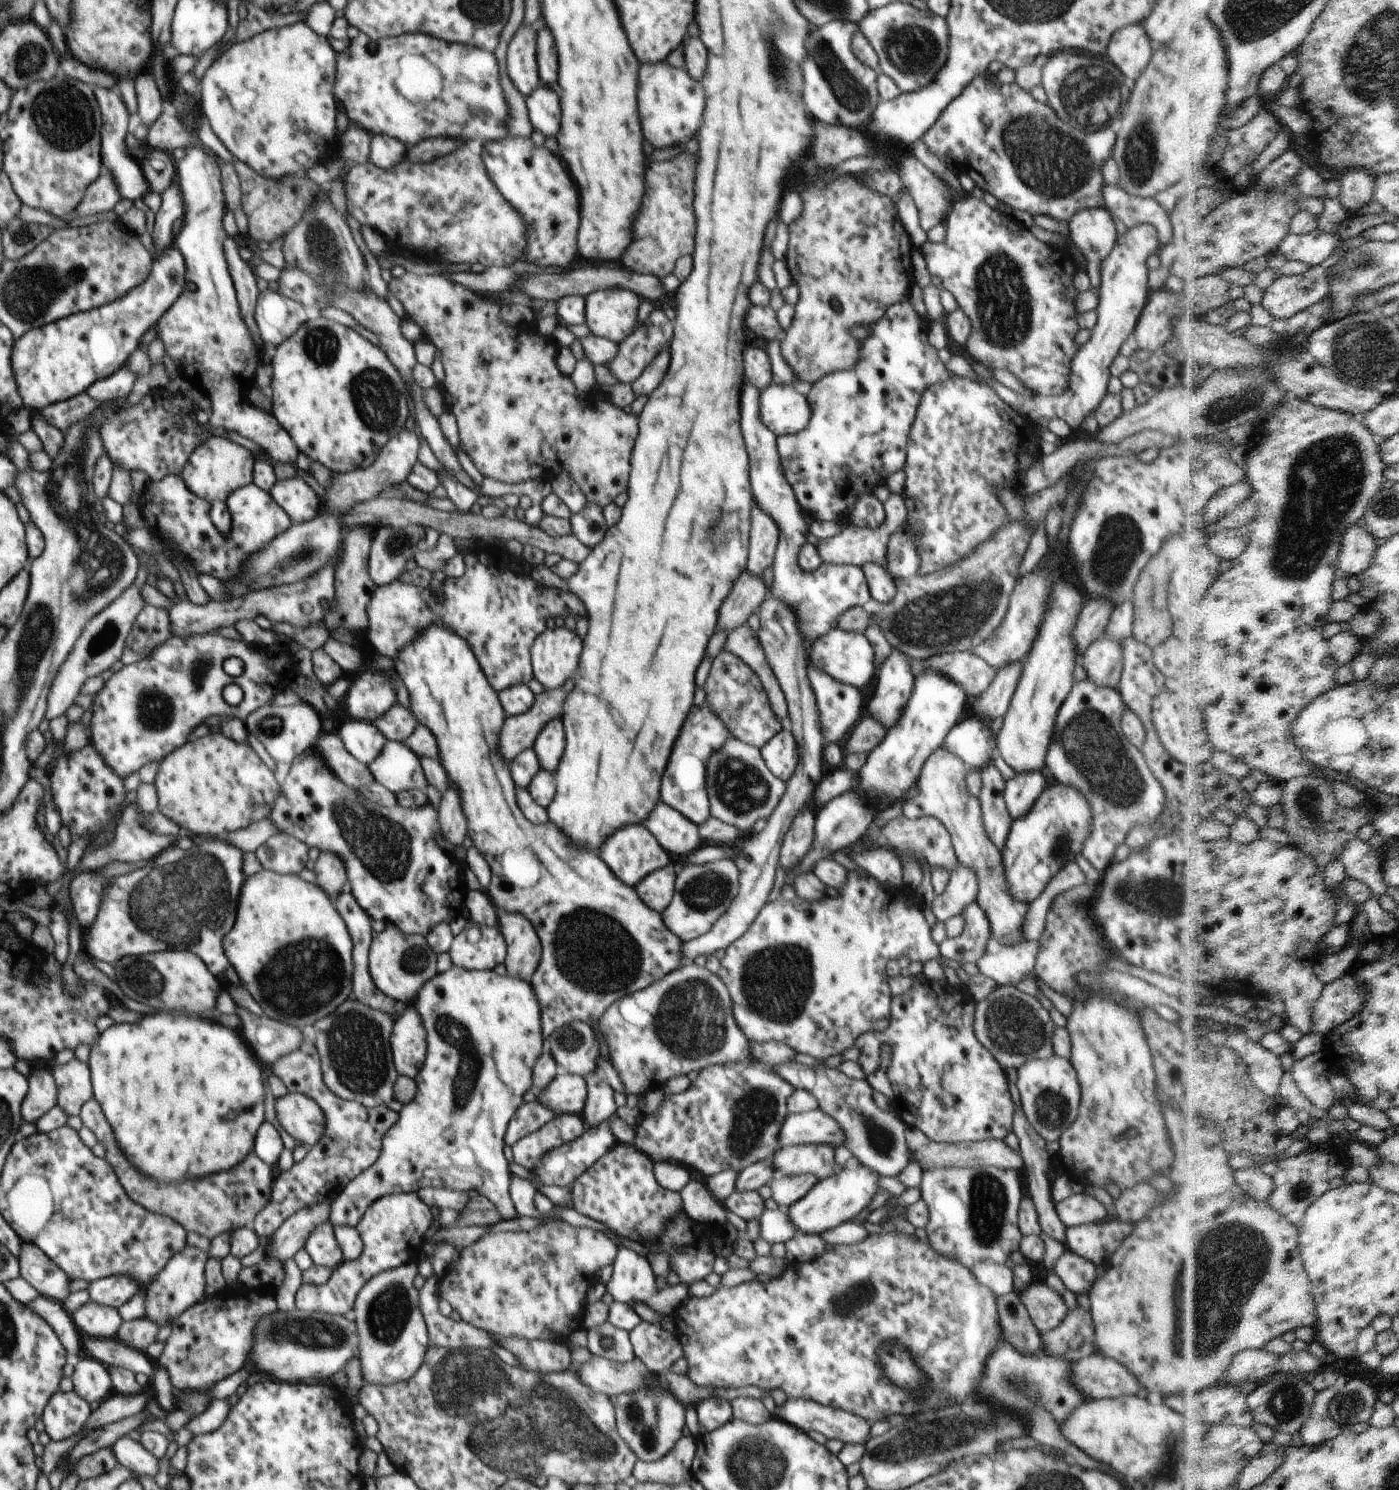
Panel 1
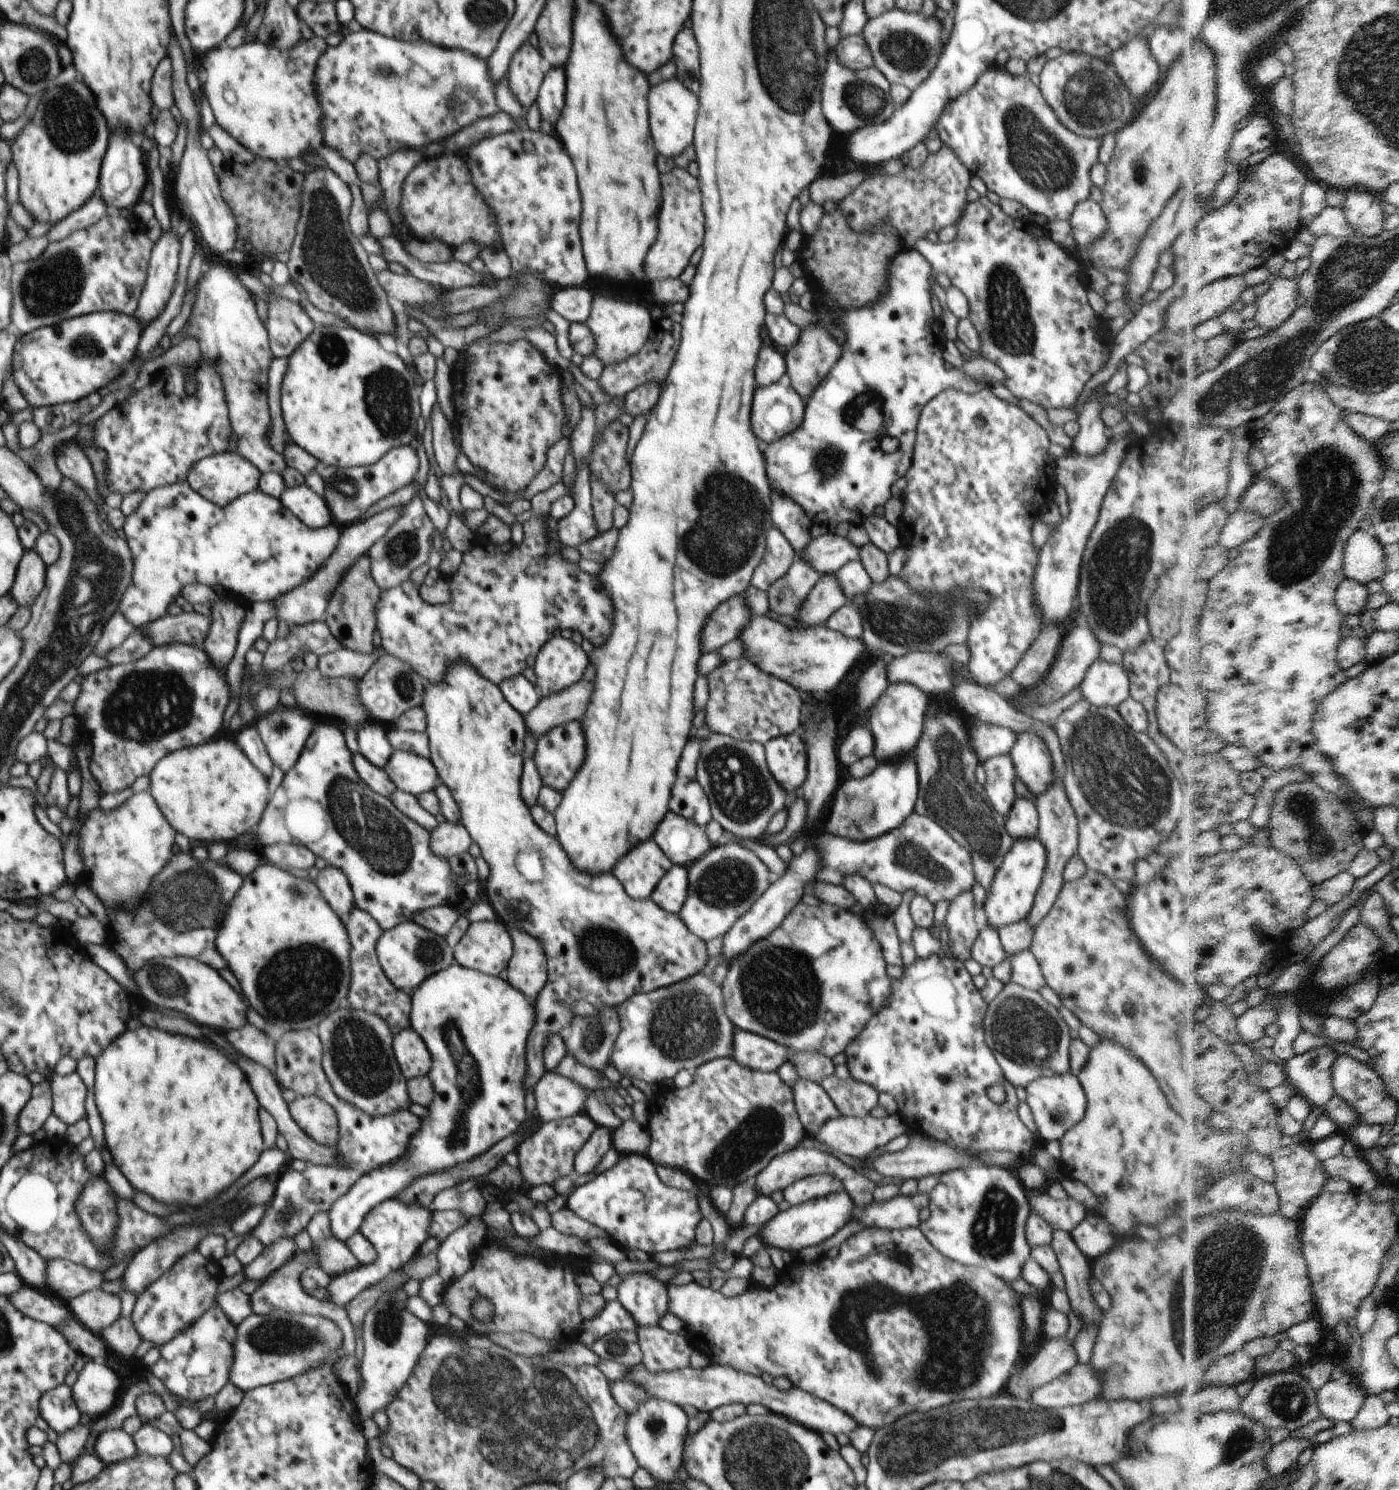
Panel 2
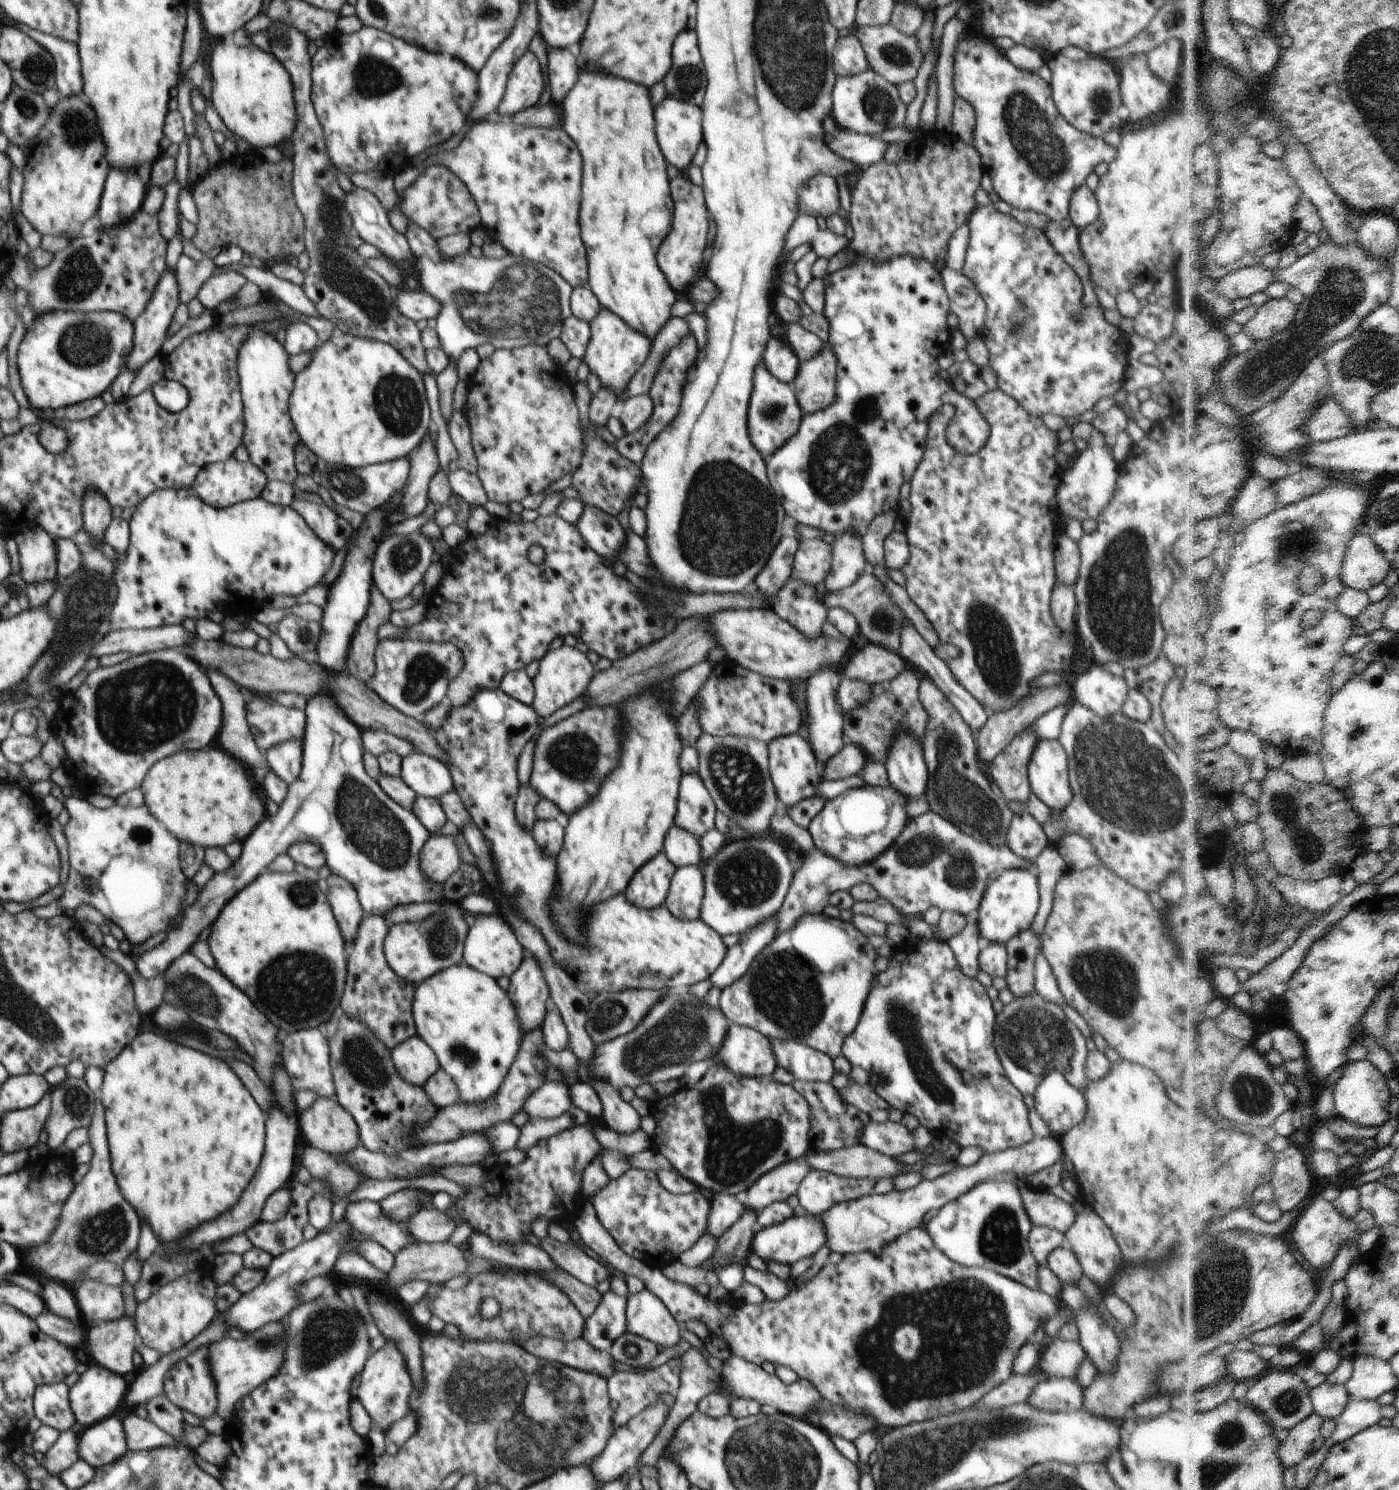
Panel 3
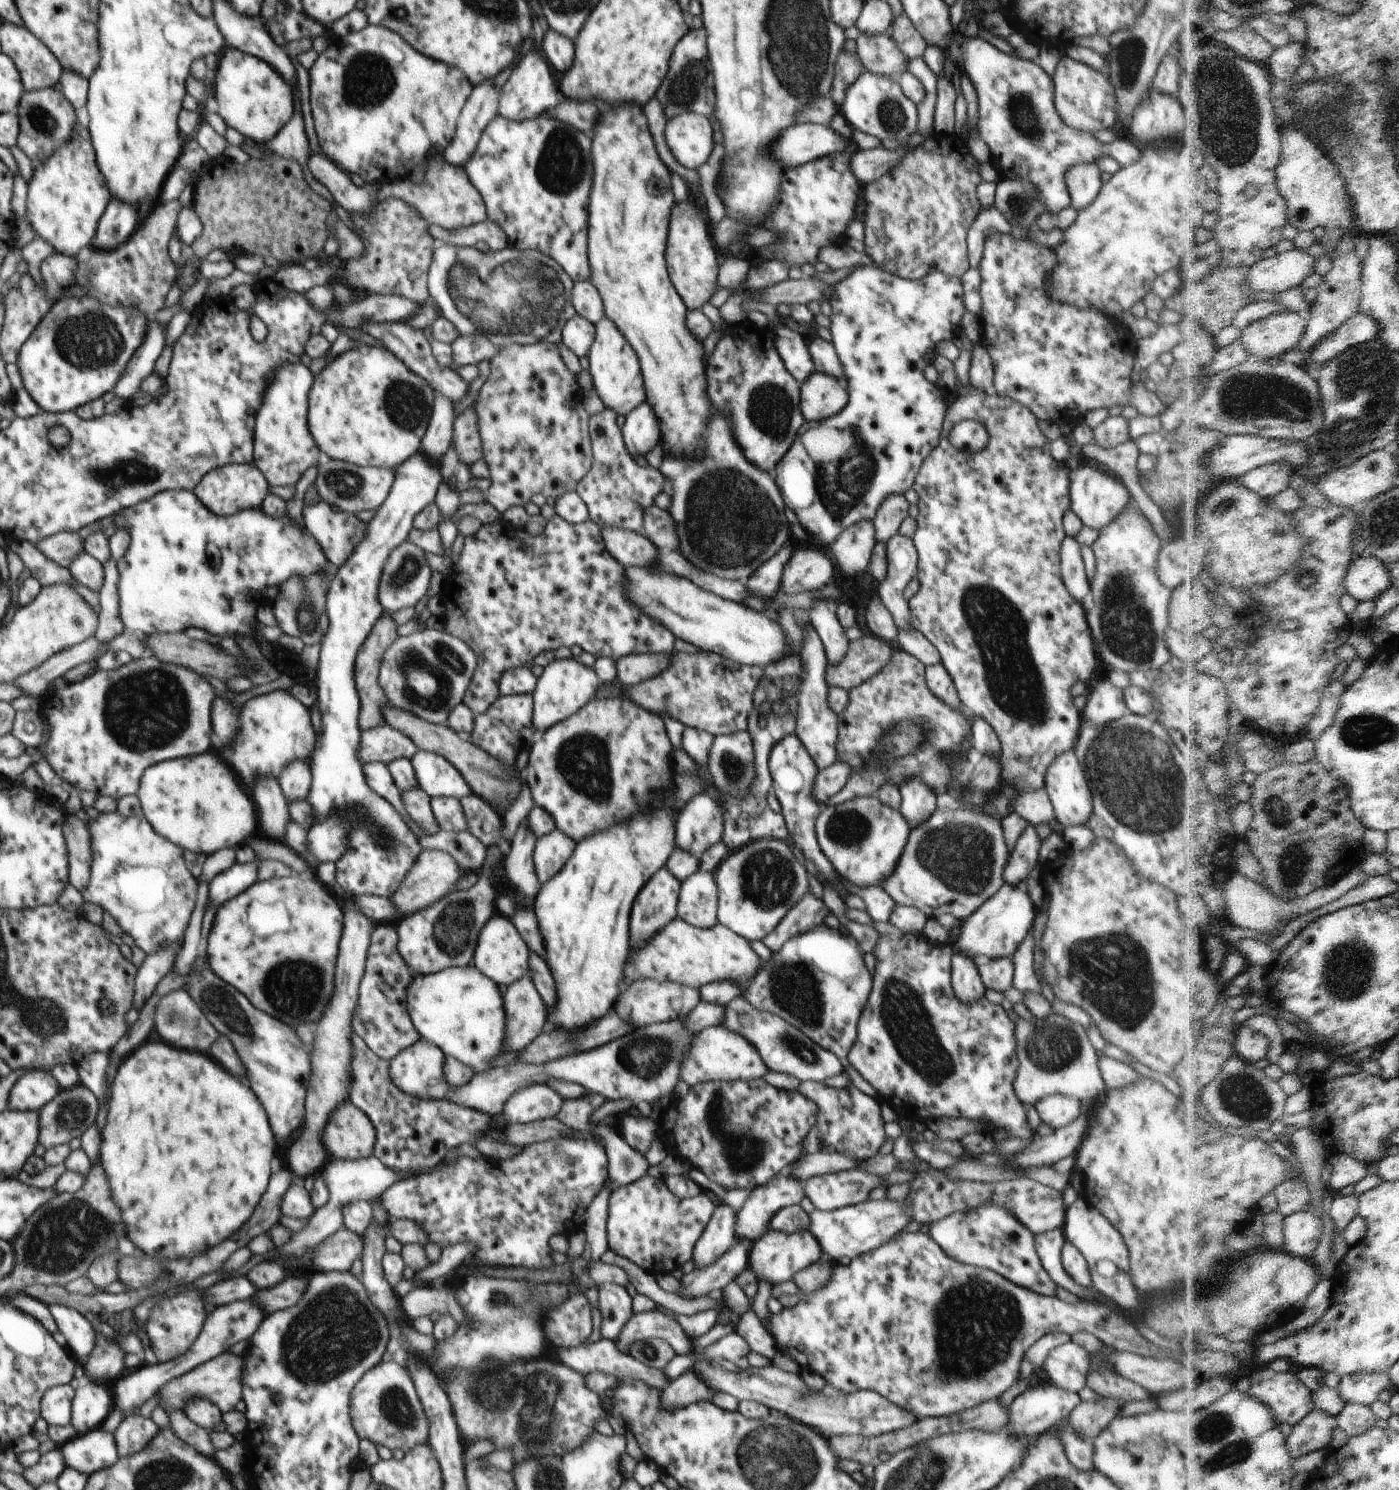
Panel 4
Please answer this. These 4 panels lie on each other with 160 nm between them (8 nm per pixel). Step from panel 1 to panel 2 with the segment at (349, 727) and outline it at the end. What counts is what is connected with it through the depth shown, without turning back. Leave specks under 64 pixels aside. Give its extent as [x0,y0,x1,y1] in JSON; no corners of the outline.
[358,722,393,769]

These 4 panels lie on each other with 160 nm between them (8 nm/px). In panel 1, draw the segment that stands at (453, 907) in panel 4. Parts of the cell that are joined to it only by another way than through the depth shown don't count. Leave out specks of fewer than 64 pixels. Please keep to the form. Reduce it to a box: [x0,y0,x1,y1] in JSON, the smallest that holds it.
[369,925,436,1006]

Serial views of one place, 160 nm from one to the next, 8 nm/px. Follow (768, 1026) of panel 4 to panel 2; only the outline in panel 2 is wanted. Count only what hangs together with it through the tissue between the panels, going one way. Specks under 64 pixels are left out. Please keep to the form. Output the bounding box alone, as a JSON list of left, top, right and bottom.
[790,1051,834,1083]

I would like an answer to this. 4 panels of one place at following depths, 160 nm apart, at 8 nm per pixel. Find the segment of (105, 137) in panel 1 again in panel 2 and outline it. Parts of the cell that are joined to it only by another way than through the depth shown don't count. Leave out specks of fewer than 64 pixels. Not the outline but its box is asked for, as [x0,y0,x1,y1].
[97,131,148,212]

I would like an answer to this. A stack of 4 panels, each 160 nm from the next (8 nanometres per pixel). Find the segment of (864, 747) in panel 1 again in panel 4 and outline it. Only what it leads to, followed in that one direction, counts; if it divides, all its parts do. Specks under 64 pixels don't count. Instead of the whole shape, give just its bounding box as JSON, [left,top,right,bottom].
[813,760,850,808]

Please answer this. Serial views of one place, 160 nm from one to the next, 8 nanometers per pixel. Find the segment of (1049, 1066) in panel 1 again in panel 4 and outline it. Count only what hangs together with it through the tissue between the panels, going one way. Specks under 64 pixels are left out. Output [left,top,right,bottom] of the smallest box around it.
[1035,1094,1082,1129]

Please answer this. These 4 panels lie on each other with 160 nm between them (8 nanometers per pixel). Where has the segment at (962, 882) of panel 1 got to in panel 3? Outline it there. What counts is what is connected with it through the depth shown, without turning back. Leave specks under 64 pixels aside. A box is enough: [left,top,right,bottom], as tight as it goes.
[947,915,983,981]

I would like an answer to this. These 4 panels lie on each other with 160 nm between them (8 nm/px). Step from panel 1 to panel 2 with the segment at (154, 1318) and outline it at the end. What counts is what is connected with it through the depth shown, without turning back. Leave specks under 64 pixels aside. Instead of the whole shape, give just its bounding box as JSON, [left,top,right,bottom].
[131,1251,219,1347]

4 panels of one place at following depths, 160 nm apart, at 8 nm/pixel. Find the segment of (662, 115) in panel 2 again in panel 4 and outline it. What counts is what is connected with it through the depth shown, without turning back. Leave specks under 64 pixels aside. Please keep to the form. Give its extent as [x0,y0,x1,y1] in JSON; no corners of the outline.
[666,112,714,170]

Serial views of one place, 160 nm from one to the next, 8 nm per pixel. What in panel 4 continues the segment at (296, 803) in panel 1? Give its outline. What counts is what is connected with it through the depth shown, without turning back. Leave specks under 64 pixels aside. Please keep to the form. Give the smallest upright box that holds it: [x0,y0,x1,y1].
[133,452,443,1012]

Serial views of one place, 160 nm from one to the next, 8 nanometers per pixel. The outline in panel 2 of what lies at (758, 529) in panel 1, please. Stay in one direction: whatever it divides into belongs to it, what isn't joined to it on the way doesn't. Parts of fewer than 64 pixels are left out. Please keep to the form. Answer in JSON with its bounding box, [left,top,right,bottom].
[751,526,798,591]

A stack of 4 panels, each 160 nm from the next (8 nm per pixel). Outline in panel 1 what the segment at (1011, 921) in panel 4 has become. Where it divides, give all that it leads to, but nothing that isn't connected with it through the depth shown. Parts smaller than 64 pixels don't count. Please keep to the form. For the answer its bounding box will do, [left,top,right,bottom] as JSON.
[1001,782,1092,905]

